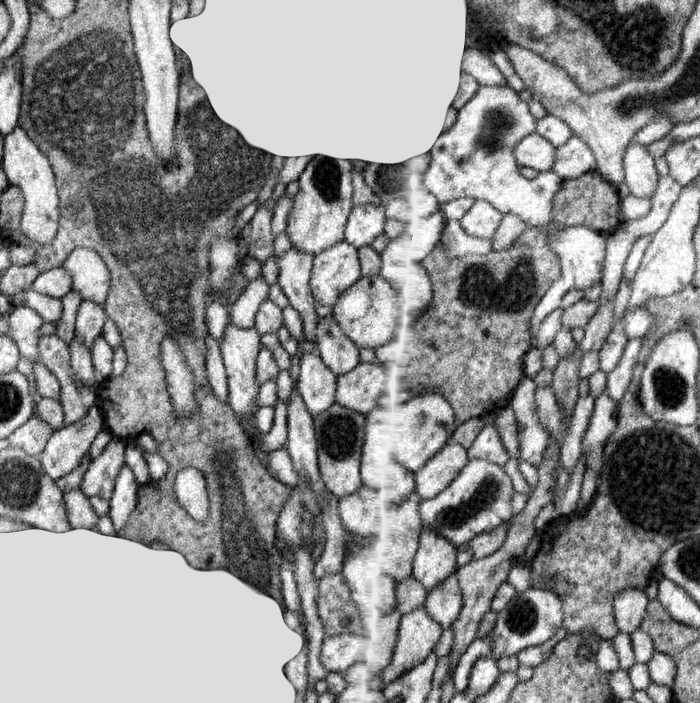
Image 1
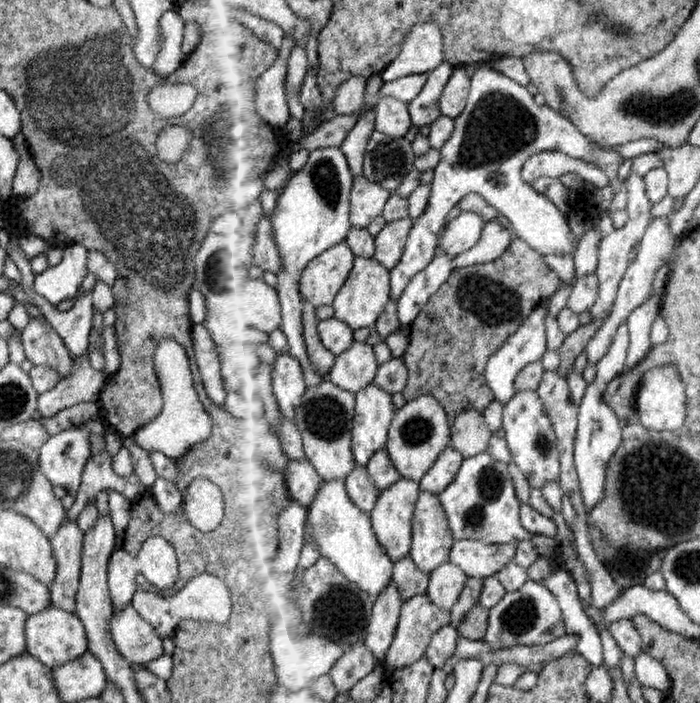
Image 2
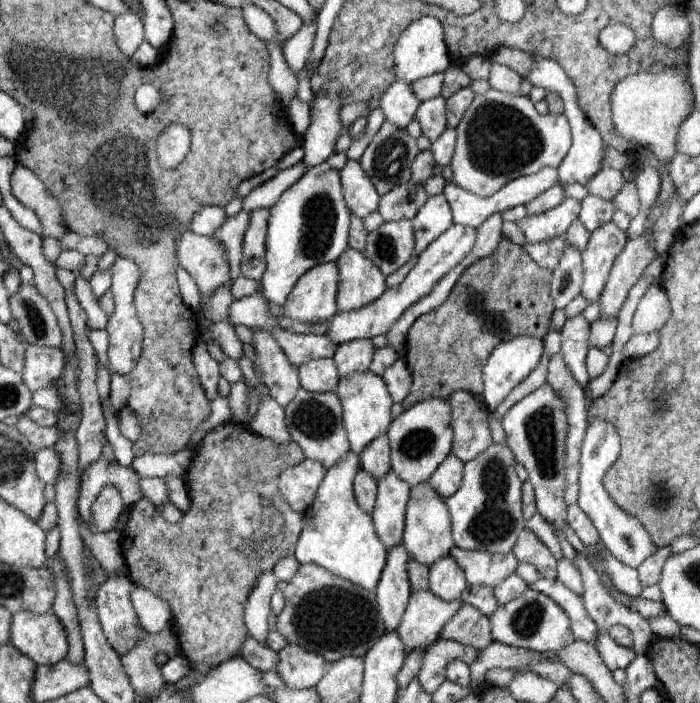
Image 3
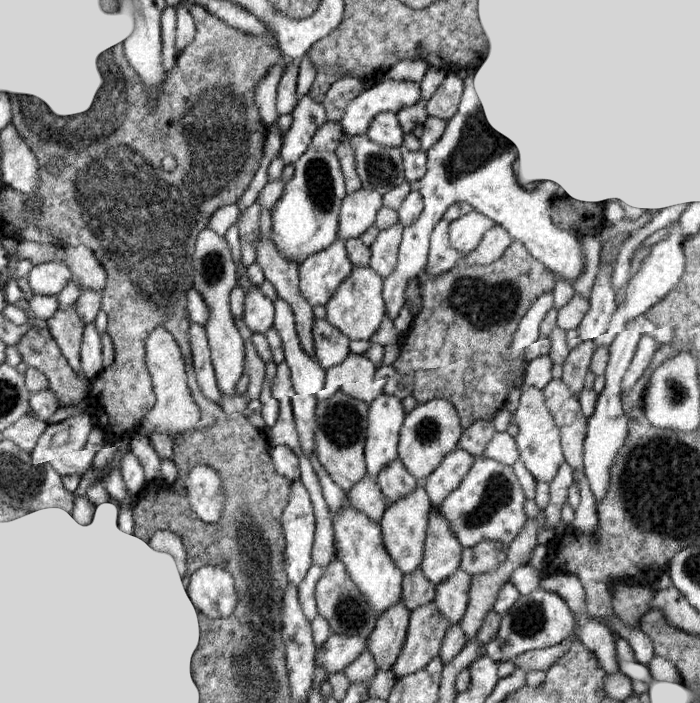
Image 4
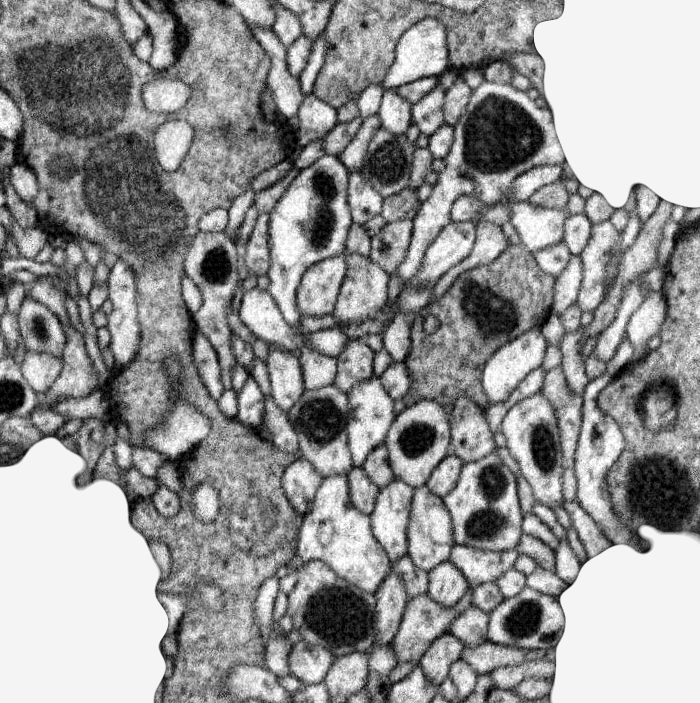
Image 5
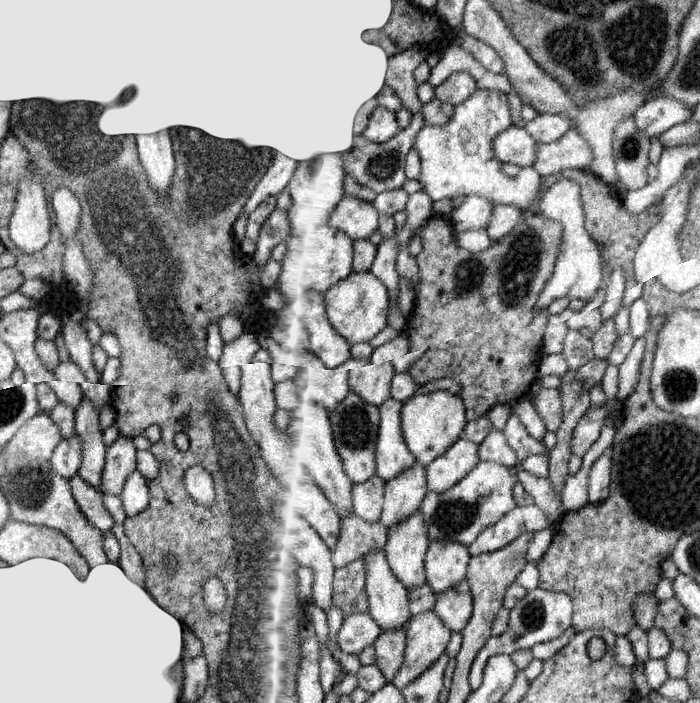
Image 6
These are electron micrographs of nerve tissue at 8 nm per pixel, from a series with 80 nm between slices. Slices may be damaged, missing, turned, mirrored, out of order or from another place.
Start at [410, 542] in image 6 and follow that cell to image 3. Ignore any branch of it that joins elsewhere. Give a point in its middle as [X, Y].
[392, 493]

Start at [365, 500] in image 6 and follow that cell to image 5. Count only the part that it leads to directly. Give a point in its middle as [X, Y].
[363, 492]

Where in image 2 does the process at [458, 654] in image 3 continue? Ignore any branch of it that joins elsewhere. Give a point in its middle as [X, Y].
[442, 645]

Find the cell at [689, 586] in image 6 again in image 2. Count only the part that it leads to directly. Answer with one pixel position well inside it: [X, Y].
[661, 607]

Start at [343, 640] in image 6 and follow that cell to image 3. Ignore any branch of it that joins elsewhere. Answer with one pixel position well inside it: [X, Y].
[299, 670]

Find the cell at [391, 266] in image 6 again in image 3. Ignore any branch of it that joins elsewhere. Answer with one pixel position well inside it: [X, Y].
[389, 246]

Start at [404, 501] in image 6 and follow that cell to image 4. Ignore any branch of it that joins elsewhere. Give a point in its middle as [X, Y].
[396, 482]

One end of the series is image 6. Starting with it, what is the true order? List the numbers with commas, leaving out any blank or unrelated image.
6, 1, 4, 2, 5, 3

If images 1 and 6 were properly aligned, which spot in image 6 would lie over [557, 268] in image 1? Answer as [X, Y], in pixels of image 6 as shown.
[548, 268]

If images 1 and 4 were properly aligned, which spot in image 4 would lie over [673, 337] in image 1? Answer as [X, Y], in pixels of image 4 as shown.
[681, 340]

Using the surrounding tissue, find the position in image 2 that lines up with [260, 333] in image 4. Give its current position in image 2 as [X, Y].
[266, 327]

